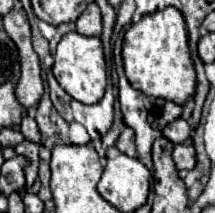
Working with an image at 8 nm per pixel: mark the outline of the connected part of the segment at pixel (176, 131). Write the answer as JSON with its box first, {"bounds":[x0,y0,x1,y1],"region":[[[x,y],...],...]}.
{"bounds":[163,117,193,145],"region":[[[179,117],[179,119],[171,121],[171,125],[167,125],[167,127],[163,129],[163,135],[177,145],[177,143],[189,141],[189,139],[191,139],[191,131],[193,131],[191,125],[189,125],[185,119]]]}

